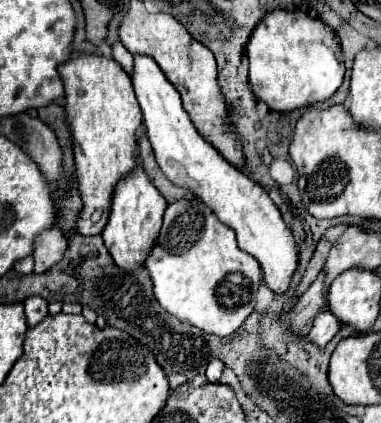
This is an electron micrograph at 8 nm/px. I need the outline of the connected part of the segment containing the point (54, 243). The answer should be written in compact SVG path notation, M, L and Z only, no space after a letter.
M50 228L44 230L38 238L36 238L36 246L34 246L34 272L44 272L50 270L52 266L56 266L62 258L64 252L68 250L68 242L62 234L60 228Z

